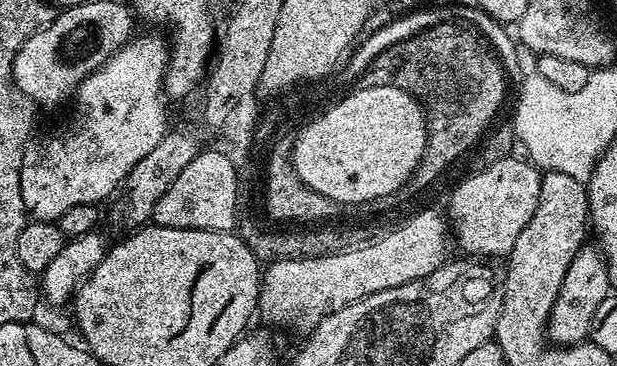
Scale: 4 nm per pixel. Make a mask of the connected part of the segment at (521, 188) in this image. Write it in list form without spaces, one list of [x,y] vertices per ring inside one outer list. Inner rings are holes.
[[[510,155],[500,159],[498,163],[489,167],[488,173],[484,176],[473,176],[473,180],[463,185],[454,197],[454,213],[456,213],[457,223],[460,226],[461,240],[465,243],[465,249],[476,250],[482,258],[508,258],[509,253],[515,247],[515,239],[519,239],[519,231],[523,231],[523,227],[531,223],[531,215],[535,215],[535,207],[541,198],[543,173],[532,161],[524,156],[521,157]]]

